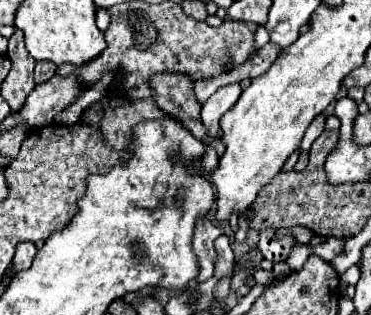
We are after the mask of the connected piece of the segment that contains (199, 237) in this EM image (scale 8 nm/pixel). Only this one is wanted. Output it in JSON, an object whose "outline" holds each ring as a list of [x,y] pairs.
{"outline":[[[201,216],[195,224],[195,234],[193,234],[193,252],[199,260],[199,282],[205,282],[213,274],[213,262],[215,262],[215,250],[213,242],[217,236],[221,236],[223,230],[219,230],[207,216]]]}

